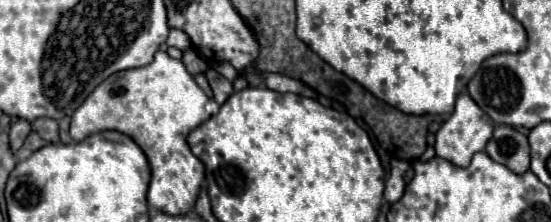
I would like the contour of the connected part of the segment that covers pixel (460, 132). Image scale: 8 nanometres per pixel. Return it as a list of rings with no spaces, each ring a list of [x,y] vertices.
[[[462,93],[456,99],[454,113],[448,117],[448,121],[436,133],[436,145],[434,145],[436,155],[458,167],[468,167],[472,155],[478,151],[484,151],[488,139],[492,137],[492,131],[494,131],[494,121],[474,103],[474,99],[470,95]]]

